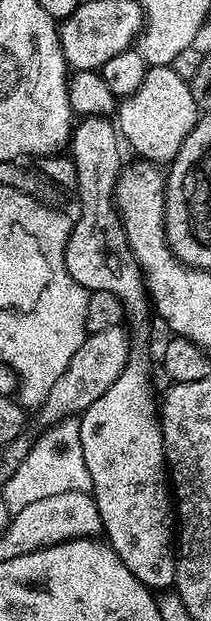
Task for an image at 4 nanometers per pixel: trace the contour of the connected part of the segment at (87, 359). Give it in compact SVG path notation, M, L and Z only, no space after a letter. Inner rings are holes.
M110 326L110 330L87 333L82 346L78 346L78 354L70 358L70 366L66 366L62 378L54 382L50 394L40 405L38 415L49 420L49 425L55 426L62 420L79 417L81 412L98 402L98 398L102 398L102 394L106 394L106 390L114 386L118 374L122 374L122 366L126 366L130 358L133 341L128 340L128 336L130 337L129 329L124 326Z

